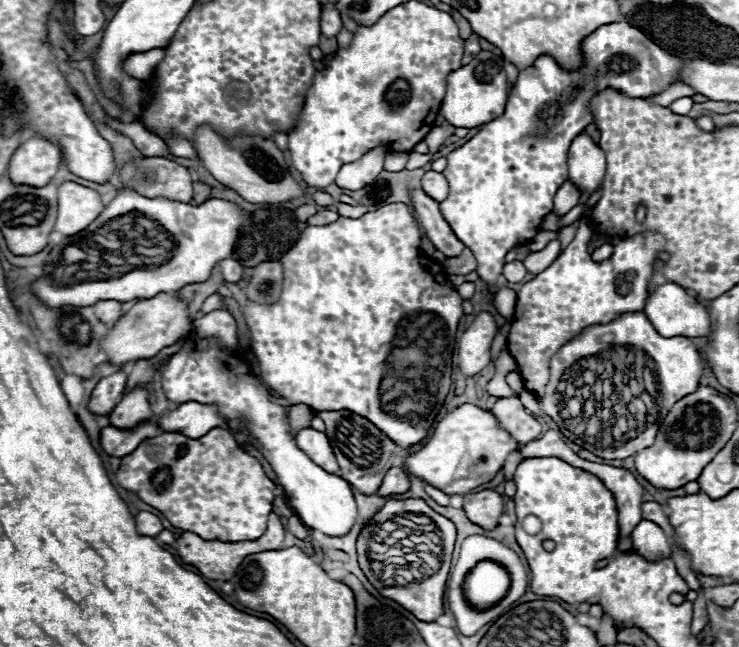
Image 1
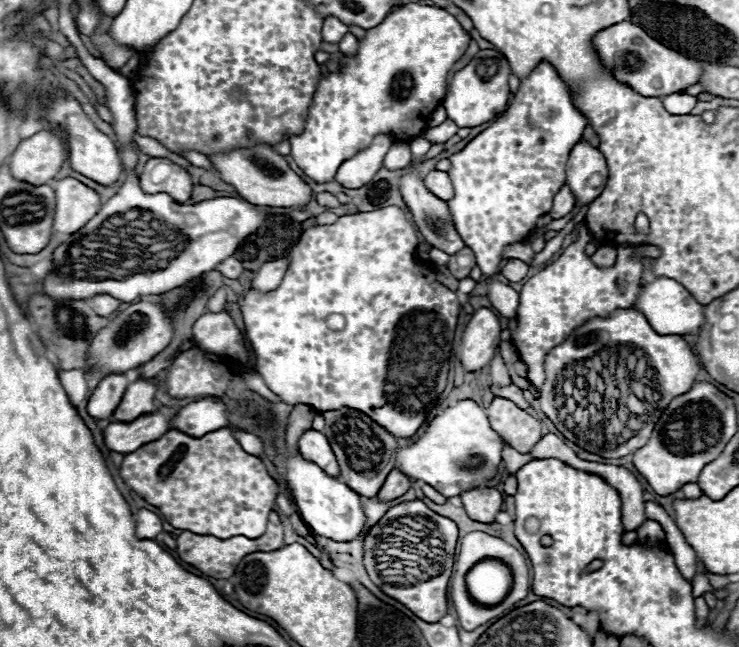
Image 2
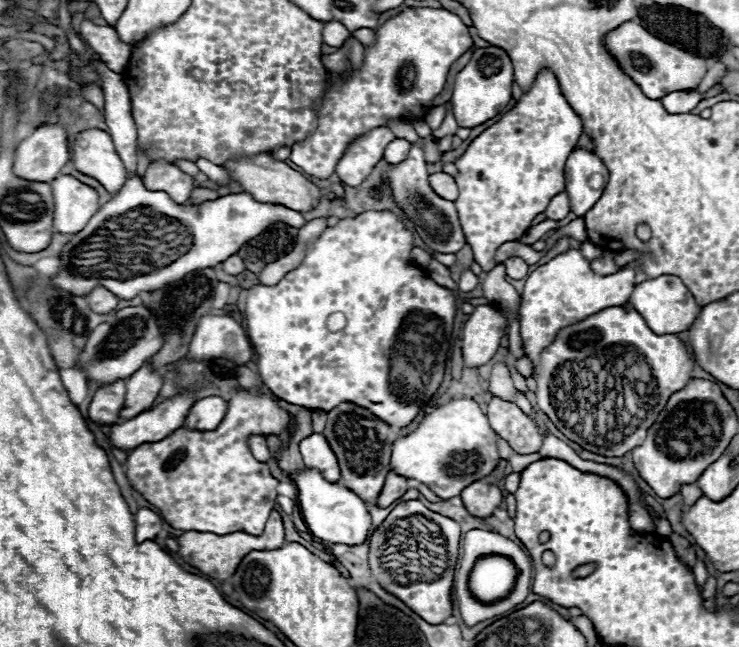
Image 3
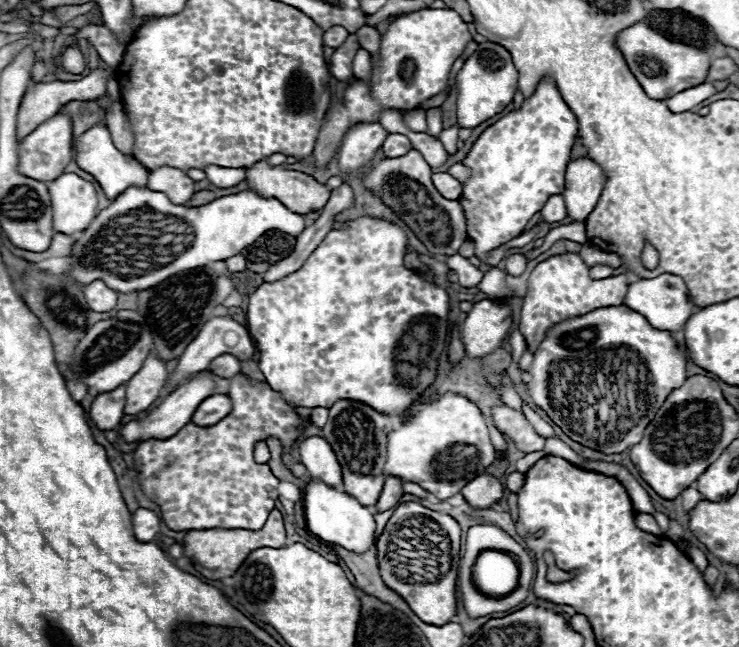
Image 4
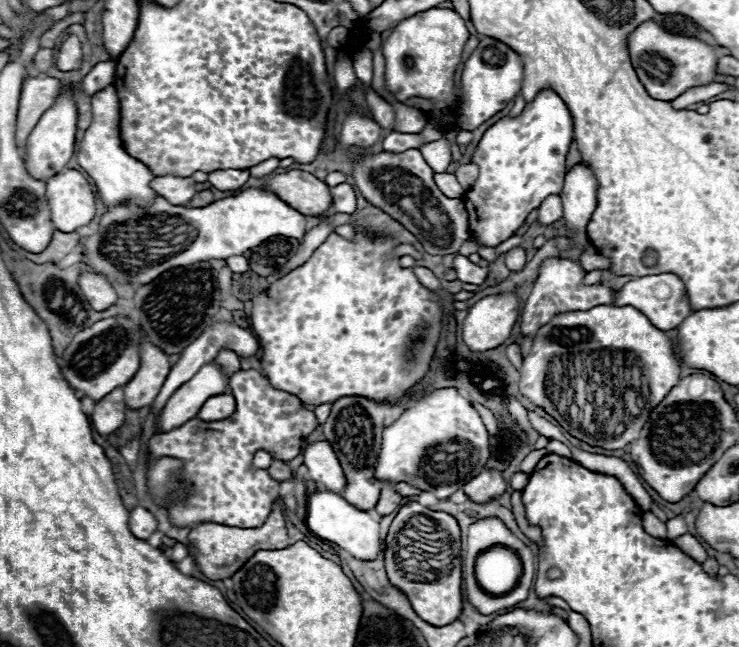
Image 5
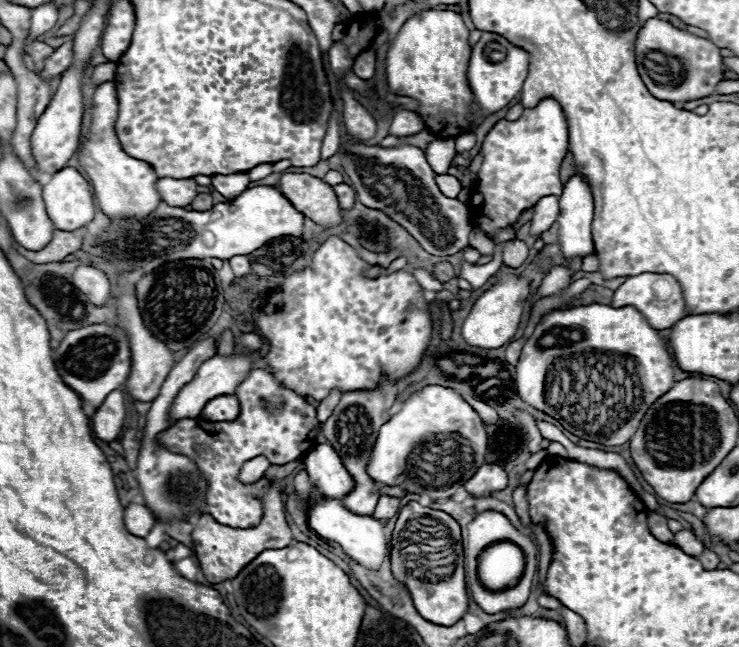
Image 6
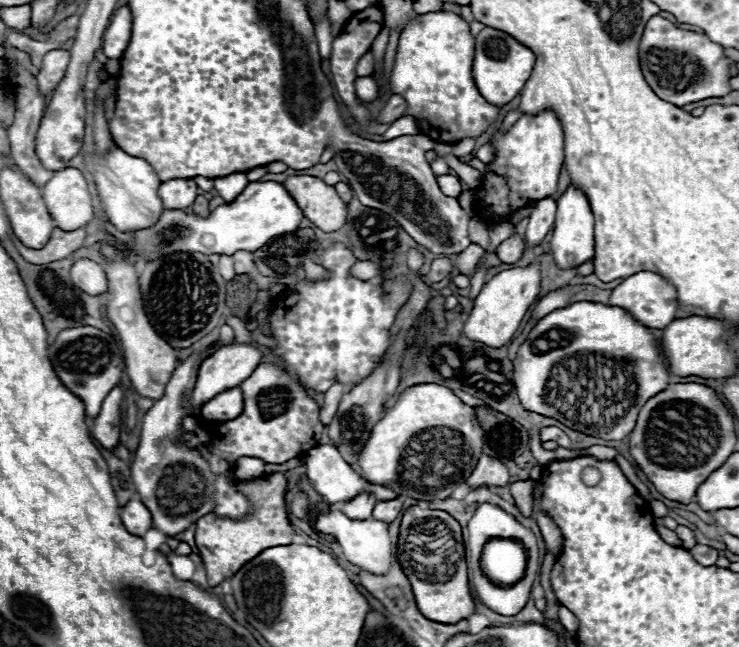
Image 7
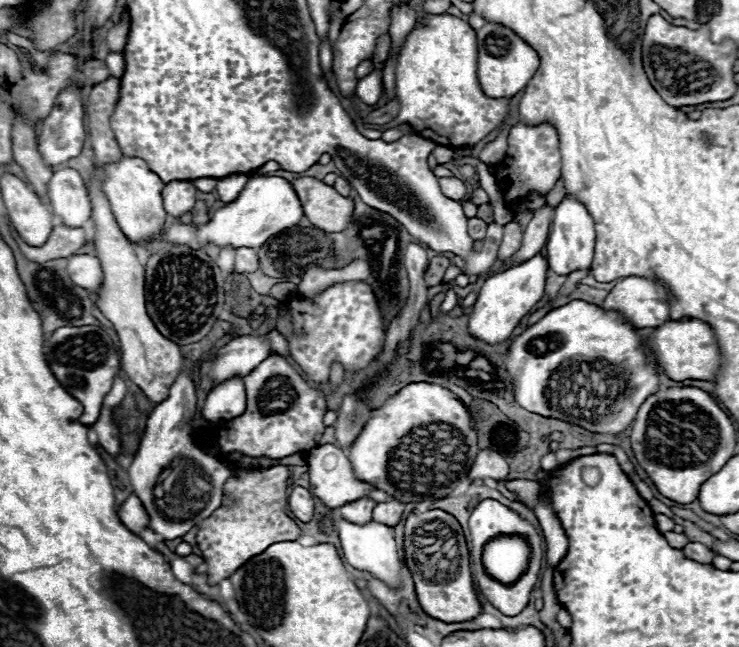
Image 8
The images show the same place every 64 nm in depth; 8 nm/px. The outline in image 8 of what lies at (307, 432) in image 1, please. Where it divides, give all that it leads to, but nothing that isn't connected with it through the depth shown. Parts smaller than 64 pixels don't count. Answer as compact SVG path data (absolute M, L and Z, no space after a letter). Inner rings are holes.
M324 444L324 446L316 446L308 452L308 474L310 474L310 486L312 486L312 494L318 496L324 506L328 508L338 508L338 506L344 506L344 504L350 504L352 500L358 500L360 496L372 496L372 500L376 502L388 502L392 496L382 492L380 488L368 484L368 482L362 482L354 476L352 472L352 466L350 466L350 460L346 458L346 454L334 446L334 444Z

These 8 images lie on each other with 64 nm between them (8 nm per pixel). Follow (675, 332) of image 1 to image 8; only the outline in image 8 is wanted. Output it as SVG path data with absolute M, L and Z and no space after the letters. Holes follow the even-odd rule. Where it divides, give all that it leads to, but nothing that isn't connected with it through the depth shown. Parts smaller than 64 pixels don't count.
M628 276L618 282L602 308L616 310L636 328L658 328L670 320L668 292L658 280Z

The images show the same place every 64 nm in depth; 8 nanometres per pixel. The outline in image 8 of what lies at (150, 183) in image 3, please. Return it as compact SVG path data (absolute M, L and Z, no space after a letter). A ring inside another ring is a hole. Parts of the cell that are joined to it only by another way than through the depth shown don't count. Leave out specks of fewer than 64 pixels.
M172 180L162 190L164 210L170 216L182 216L184 212L194 208L196 202L196 188L190 180Z

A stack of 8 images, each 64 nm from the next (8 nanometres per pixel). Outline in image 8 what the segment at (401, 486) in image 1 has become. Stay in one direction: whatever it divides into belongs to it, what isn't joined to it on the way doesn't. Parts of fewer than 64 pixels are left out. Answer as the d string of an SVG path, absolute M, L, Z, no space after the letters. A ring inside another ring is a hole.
M400 500L380 502L380 504L376 504L376 508L374 508L372 520L380 522L380 524L394 526L394 524L400 520L400 516L402 516L402 510L404 510L404 502L400 502Z

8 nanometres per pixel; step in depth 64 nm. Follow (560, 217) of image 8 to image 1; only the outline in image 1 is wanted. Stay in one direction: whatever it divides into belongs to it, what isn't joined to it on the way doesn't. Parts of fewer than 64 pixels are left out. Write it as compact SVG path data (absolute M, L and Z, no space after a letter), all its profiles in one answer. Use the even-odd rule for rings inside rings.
M582 132L578 134L568 152L568 170L570 180L582 190L592 194L604 180L606 172L606 158L604 152L592 142L592 138Z

